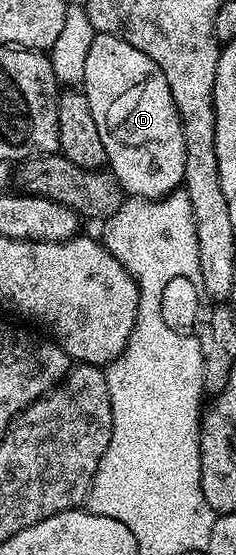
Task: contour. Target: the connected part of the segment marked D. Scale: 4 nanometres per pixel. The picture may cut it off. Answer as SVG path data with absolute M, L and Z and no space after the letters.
M100 32L92 38L88 58L85 59L81 87L88 98L96 130L100 130L100 139L104 141L109 171L117 178L123 193L143 200L161 200L170 193L179 191L183 187L186 143L172 90L168 90L168 82L160 66L156 66L156 62L152 62L148 54L136 50L136 46L124 42L118 36Z

